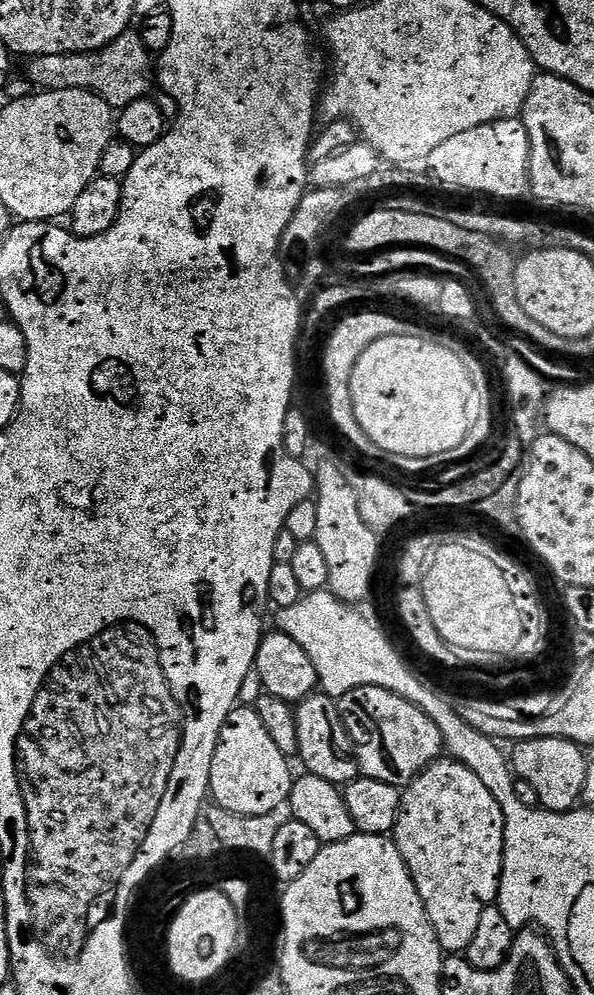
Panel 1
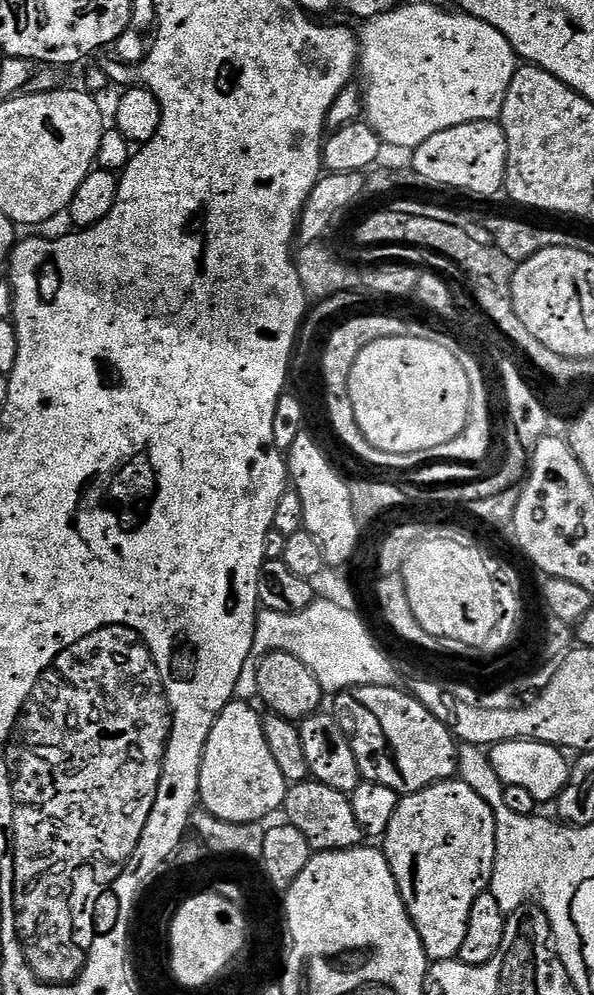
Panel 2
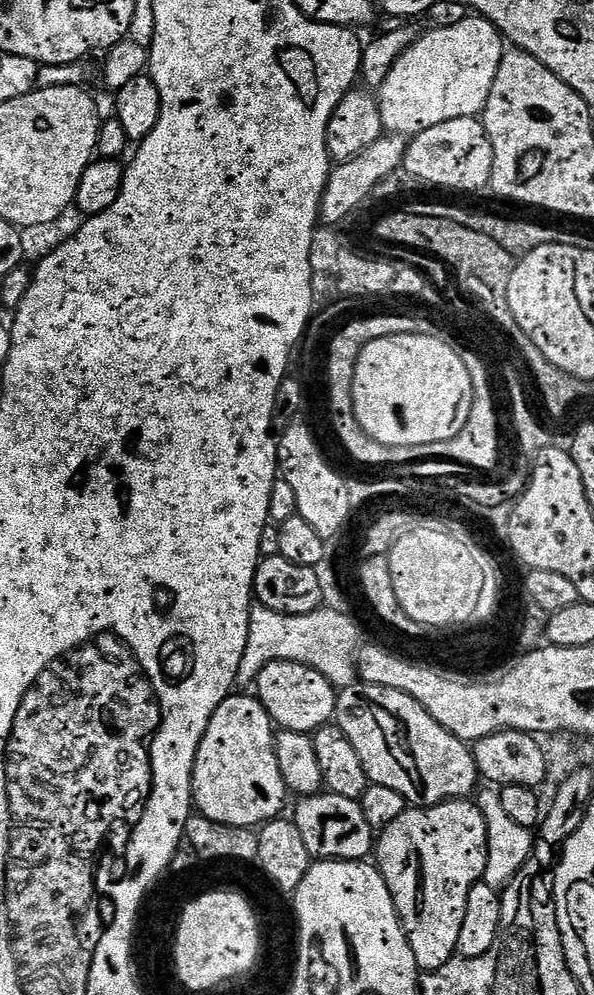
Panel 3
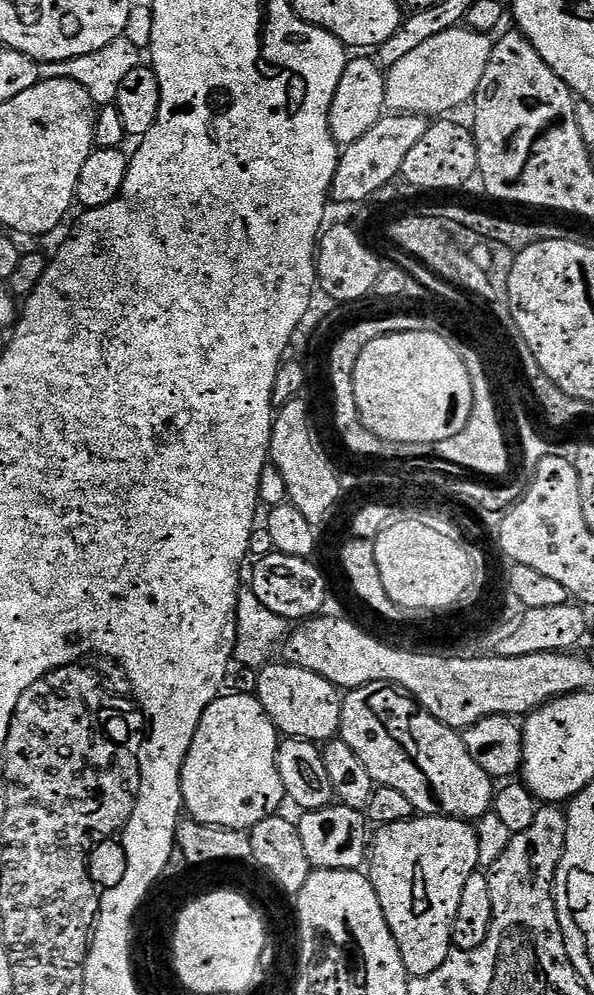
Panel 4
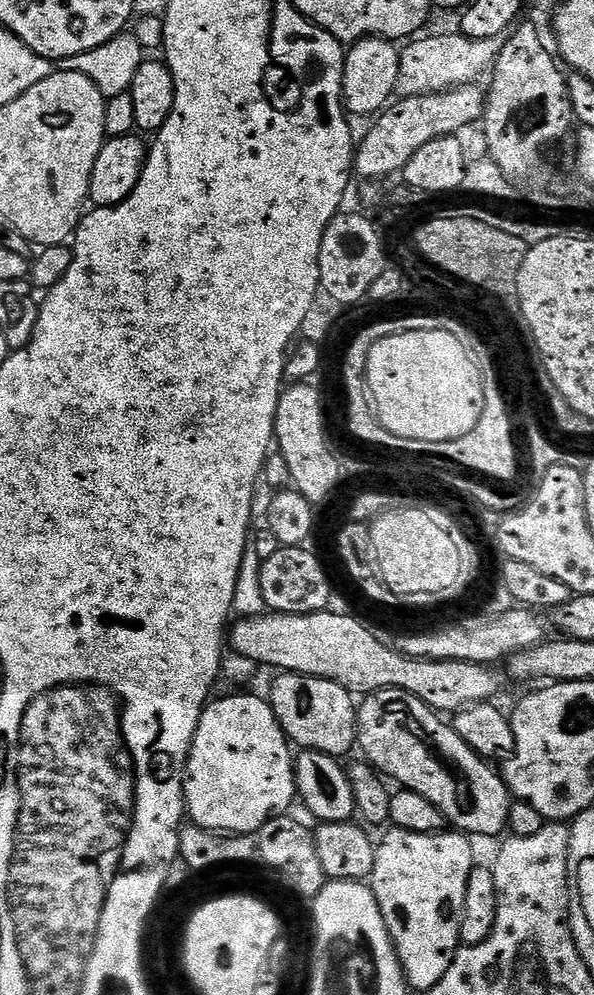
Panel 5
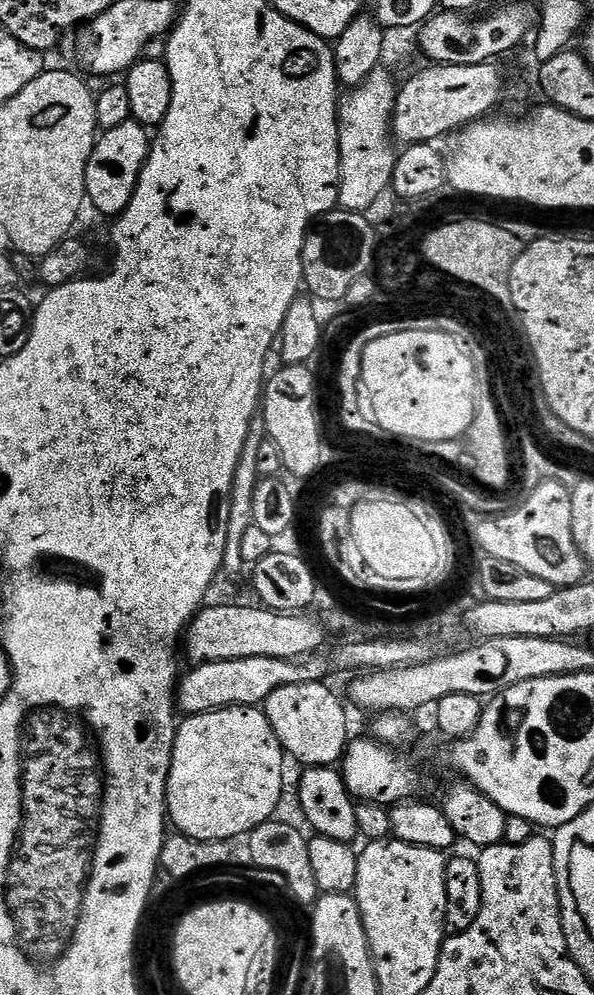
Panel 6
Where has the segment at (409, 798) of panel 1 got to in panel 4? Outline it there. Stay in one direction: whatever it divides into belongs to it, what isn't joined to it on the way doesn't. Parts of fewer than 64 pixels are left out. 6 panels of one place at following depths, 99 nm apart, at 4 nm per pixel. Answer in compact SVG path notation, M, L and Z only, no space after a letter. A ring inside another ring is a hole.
M413 815L410 820L385 824L375 833L370 844L370 879L382 910L387 913L387 921L394 938L398 942L398 950L402 954L402 962L406 966L409 977L429 976L446 962L446 958L454 951L452 931L458 918L458 906L462 906L462 890L466 890L466 880L481 867L479 858L479 834L469 821L455 820L449 816Z

